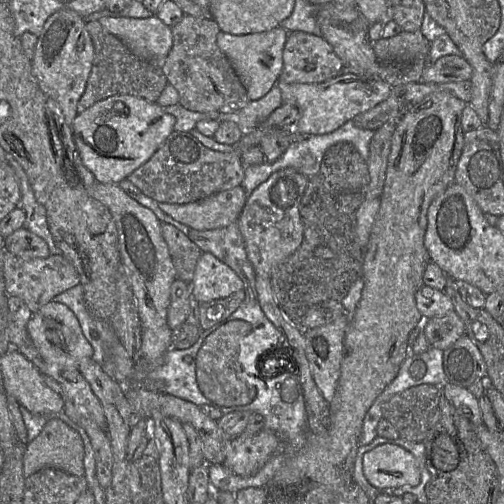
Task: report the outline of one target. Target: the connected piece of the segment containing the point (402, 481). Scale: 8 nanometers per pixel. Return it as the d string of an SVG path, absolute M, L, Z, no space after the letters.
M383 443L367 451L363 456L363 471L378 489L416 486L421 478L414 455L393 443Z

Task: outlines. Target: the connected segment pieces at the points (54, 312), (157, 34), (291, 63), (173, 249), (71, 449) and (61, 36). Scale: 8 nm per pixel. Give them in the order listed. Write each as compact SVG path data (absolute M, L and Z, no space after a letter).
M50 301L42 306L32 314L26 328L34 346L48 363L78 367L78 363L82 359L93 357L93 347L84 336L79 320L62 303Z
M156 15L148 18L102 17L100 24L109 33L119 38L137 57L162 66L173 45L172 30Z
M303 31L288 33L283 69L278 81L318 84L343 72L343 63L322 35Z
M161 223L161 232L168 246L177 278L191 283L202 251L185 233L172 224Z
M58 418L49 420L40 434L26 445L23 458L25 478L51 467L83 476L84 444L80 434Z
M73 10L56 11L46 20L31 60L32 73L42 92L59 104L70 128L78 114L77 104L85 91L94 59L94 45L85 25L85 19Z

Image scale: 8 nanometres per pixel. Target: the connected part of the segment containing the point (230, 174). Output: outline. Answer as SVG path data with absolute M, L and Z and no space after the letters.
M262 124L243 134L230 152L211 150L190 132L174 130L151 158L132 172L127 179L143 194L158 203L185 204L199 201L241 185L244 178L243 152L250 147L259 146L263 136L272 128L278 127Z

